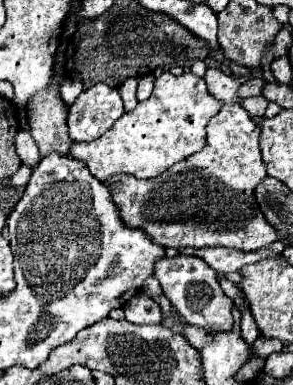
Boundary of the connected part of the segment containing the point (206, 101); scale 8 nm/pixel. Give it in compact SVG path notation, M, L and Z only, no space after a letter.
M190 70L175 76L169 71L155 79L153 95L125 113L107 133L91 143L75 143L71 155L87 163L89 171L105 183L113 175L153 179L205 147L205 125L221 111L221 101L208 93L204 79Z

